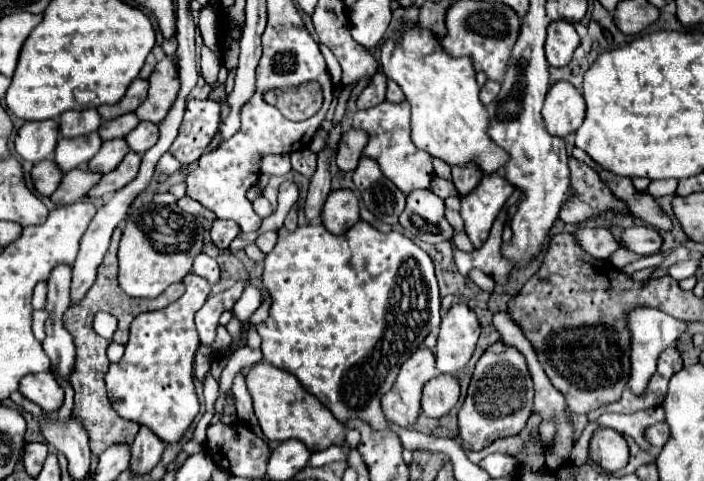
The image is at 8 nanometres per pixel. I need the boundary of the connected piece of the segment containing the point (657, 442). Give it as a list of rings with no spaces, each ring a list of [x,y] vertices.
[[[659,422],[659,424],[653,424],[651,428],[647,428],[645,438],[647,438],[655,448],[663,448],[665,442],[671,438],[671,432],[669,432],[667,422]]]

